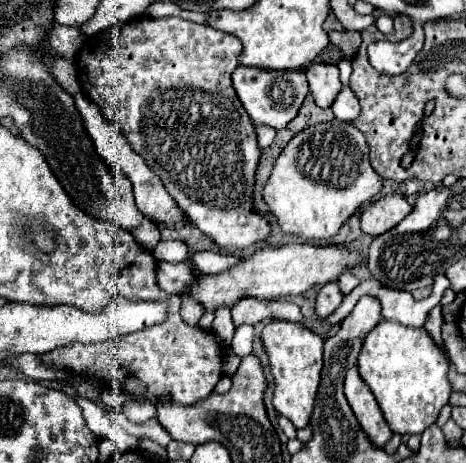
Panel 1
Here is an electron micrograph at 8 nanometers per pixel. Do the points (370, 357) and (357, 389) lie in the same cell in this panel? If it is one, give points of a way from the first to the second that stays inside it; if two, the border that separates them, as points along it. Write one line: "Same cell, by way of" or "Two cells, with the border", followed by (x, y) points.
Two cells, with the border (357, 363), (359, 374), (373, 391), (374, 397), (383, 411), (383, 416), (391, 427), (392, 433)

